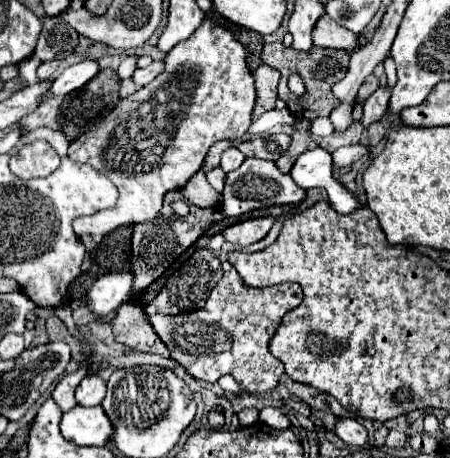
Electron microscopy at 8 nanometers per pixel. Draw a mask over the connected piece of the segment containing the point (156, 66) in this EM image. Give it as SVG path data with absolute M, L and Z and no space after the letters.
M154 61L154 63L150 63L150 65L144 67L144 69L136 69L134 75L132 75L132 81L134 81L138 87L144 87L144 85L150 83L160 71L162 71L162 61Z

